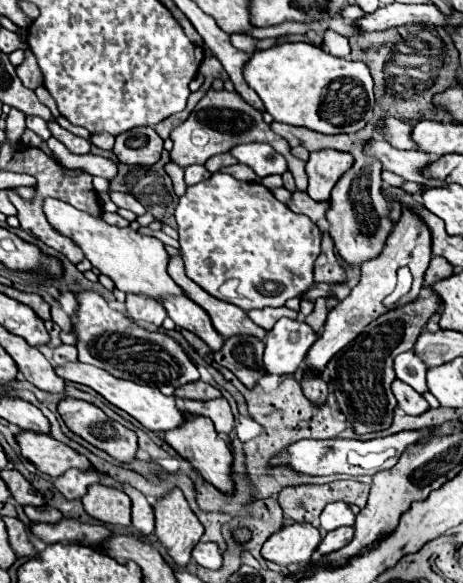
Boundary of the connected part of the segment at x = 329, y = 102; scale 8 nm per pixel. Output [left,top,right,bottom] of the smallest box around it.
[243,43,373,133]

